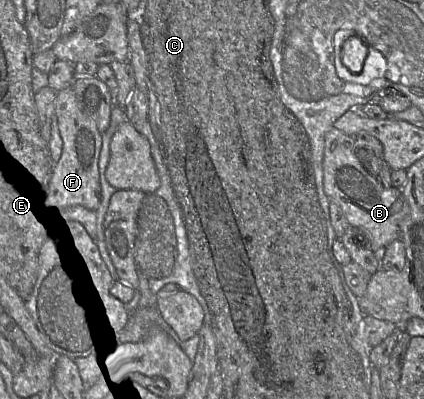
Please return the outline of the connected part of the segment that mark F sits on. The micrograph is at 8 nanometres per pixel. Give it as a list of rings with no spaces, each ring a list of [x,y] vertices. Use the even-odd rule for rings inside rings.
[[[72,87],[56,92],[54,105],[63,147],[59,159],[52,165],[50,197],[62,210],[82,207],[95,212],[102,198],[99,173],[102,134],[81,110]]]

